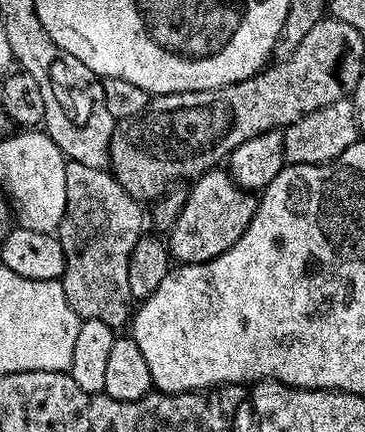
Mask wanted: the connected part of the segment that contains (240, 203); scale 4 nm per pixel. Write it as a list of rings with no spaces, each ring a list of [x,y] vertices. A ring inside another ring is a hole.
[[[225,168],[210,169],[189,186],[183,210],[168,232],[171,258],[184,265],[195,265],[224,255],[224,251],[248,231],[248,223],[252,223],[257,206],[258,197],[238,186]]]

